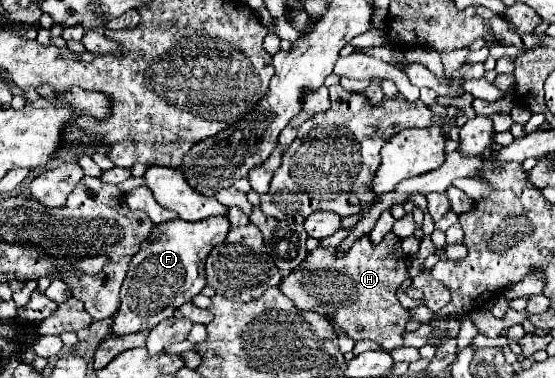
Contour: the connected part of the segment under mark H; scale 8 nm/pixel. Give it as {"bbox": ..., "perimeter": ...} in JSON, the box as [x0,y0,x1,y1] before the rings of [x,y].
{"bbox":[280,233,410,351],"perimeter":[[[388,233],[378,245],[372,245],[368,237],[362,237],[352,245],[348,257],[332,257],[332,249],[318,247],[304,261],[302,269],[292,271],[282,283],[280,291],[294,301],[298,309],[316,311],[324,317],[332,317],[332,327],[342,329],[354,341],[370,339],[382,349],[392,351],[402,347],[402,333],[410,319],[410,311],[404,309],[396,297],[396,289],[408,279],[406,255],[402,253],[400,239]]]}

